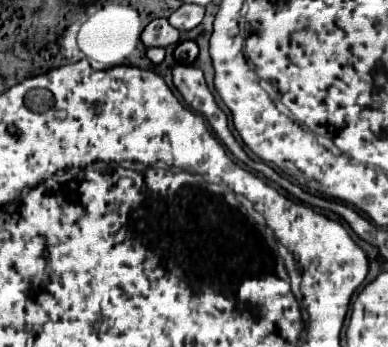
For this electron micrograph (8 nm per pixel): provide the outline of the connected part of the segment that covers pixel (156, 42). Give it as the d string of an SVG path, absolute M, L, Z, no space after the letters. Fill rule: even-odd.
M166 18L152 20L142 32L142 42L146 48L152 48L152 46L166 48L166 46L178 42L178 38L180 38L180 30L176 30Z

